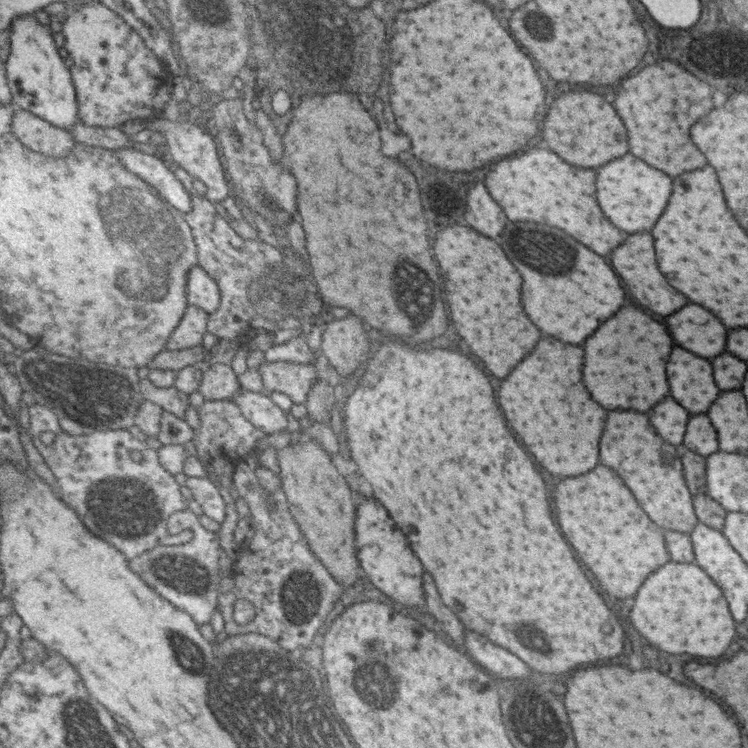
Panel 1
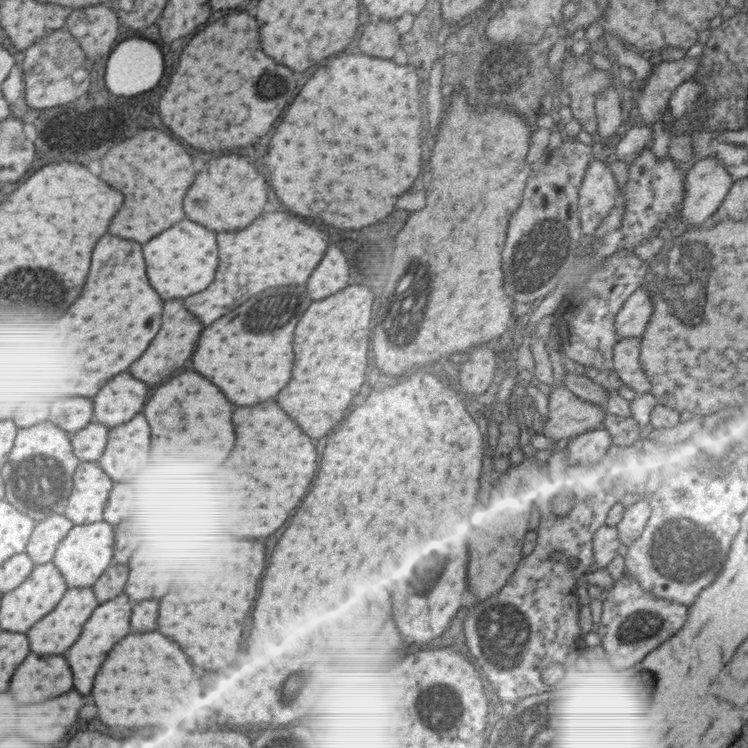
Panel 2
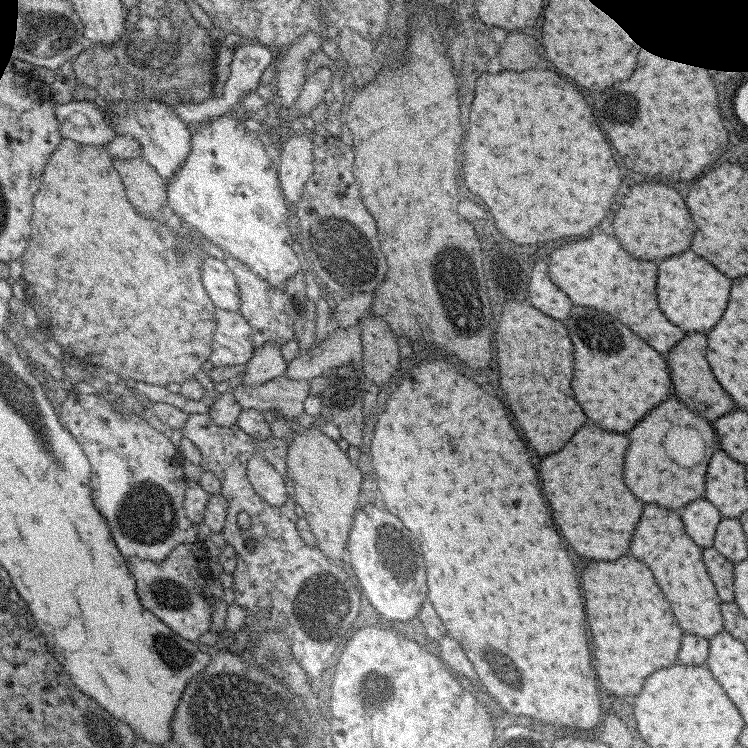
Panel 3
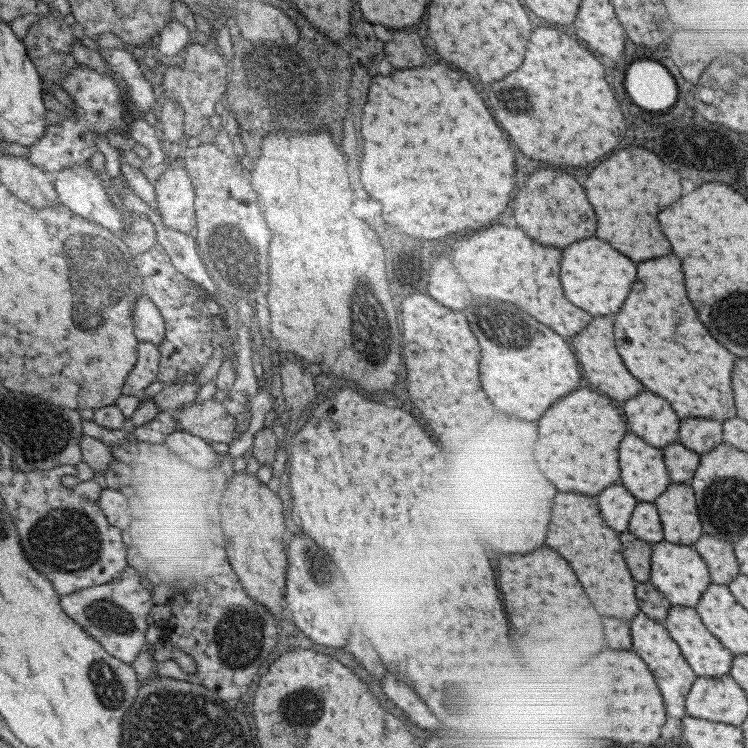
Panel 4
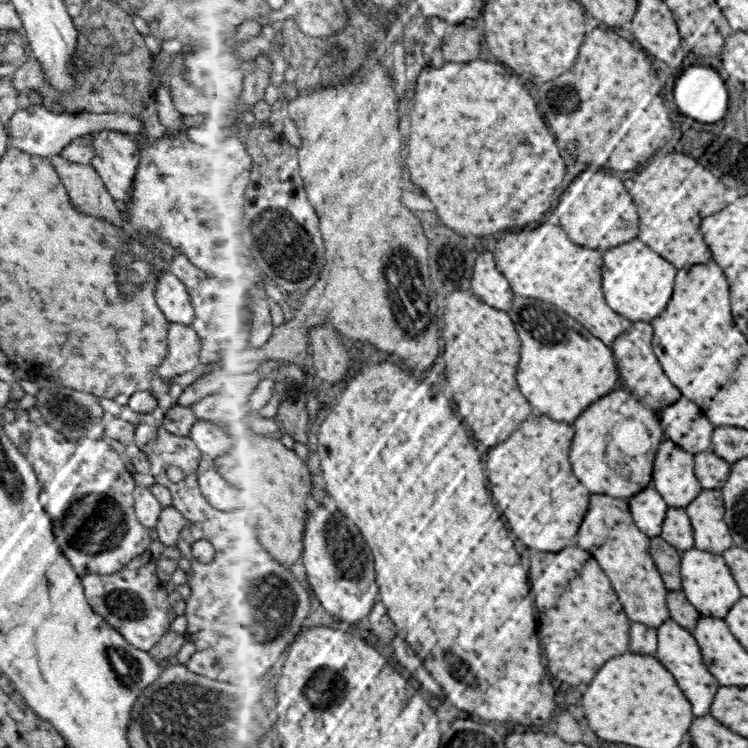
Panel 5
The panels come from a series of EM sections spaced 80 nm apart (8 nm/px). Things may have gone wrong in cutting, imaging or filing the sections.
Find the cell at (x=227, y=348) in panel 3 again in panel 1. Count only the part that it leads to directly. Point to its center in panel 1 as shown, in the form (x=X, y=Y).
(x=190, y=336)

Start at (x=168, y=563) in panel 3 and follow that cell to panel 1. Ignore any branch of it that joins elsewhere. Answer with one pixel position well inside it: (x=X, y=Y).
(x=189, y=575)

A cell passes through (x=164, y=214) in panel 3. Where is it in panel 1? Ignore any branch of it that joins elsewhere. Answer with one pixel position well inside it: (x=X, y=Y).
(x=42, y=137)

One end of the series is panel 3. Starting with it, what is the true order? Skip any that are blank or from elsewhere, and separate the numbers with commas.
3, 5, 2, 4, 1

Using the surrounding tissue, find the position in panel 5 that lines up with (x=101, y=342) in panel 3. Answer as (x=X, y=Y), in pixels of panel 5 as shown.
(x=47, y=351)

